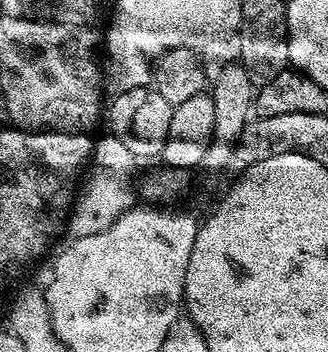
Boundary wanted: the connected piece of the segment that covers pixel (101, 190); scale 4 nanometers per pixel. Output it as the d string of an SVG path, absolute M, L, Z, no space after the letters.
M110 133L100 134L93 143L93 164L95 168L87 179L87 184L78 190L74 203L67 218L67 231L72 238L93 236L104 232L113 221L124 211L130 210L136 204L137 195L127 187L135 179L135 166L137 160L133 153L116 135Z

